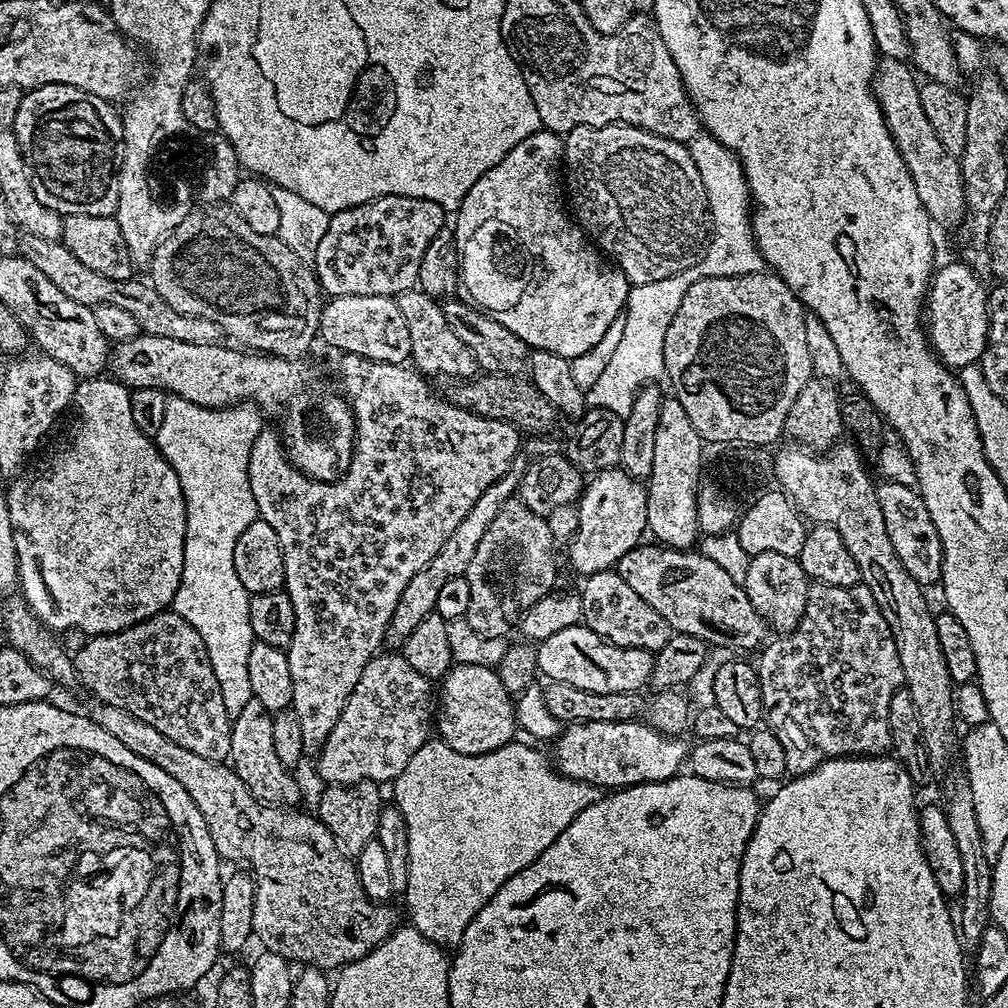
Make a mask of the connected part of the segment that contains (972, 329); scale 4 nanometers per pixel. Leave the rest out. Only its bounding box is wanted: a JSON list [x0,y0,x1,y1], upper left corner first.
[926,264,989,370]

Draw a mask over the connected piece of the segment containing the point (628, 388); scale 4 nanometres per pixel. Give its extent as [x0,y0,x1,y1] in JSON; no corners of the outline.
[586,134,765,418]

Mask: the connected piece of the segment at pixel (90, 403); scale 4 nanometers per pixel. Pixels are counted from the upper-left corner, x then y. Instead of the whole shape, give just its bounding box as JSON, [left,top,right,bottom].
[6,374,186,636]

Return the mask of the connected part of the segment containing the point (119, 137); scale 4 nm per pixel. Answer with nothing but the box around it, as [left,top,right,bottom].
[11,84,124,216]

